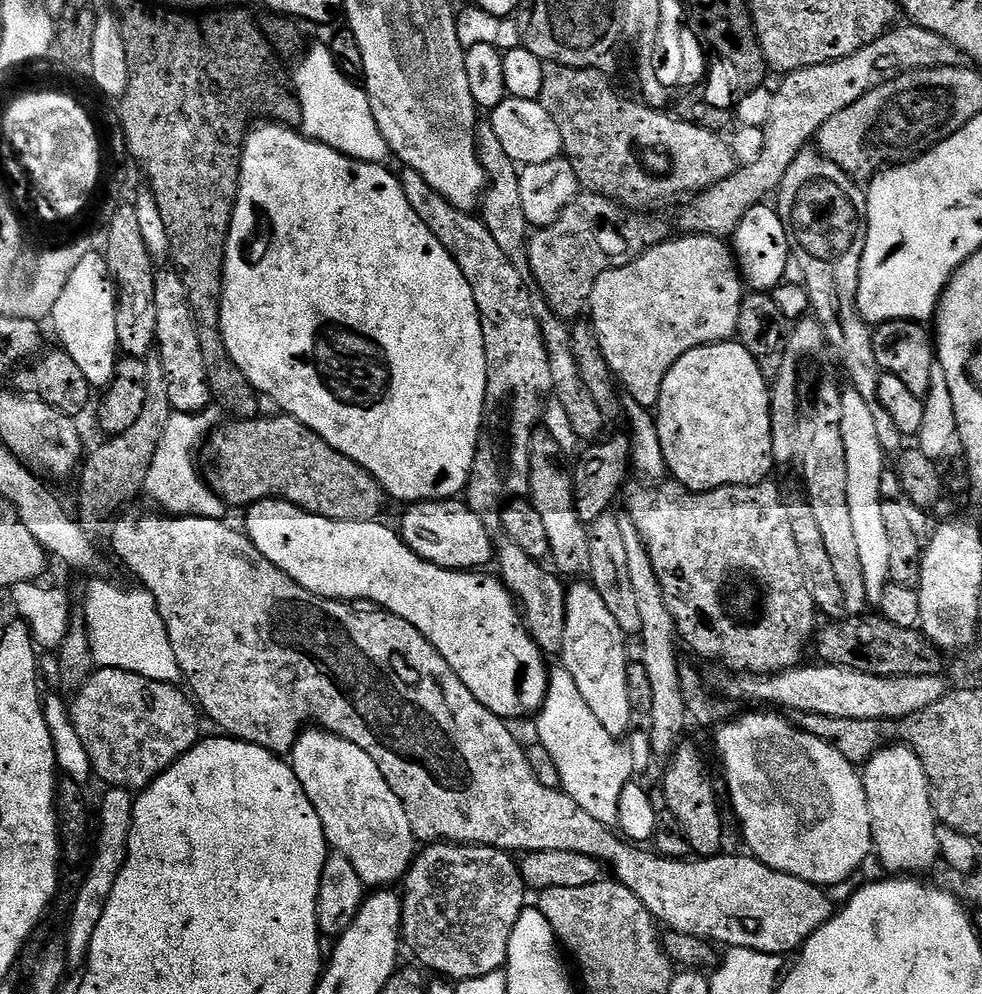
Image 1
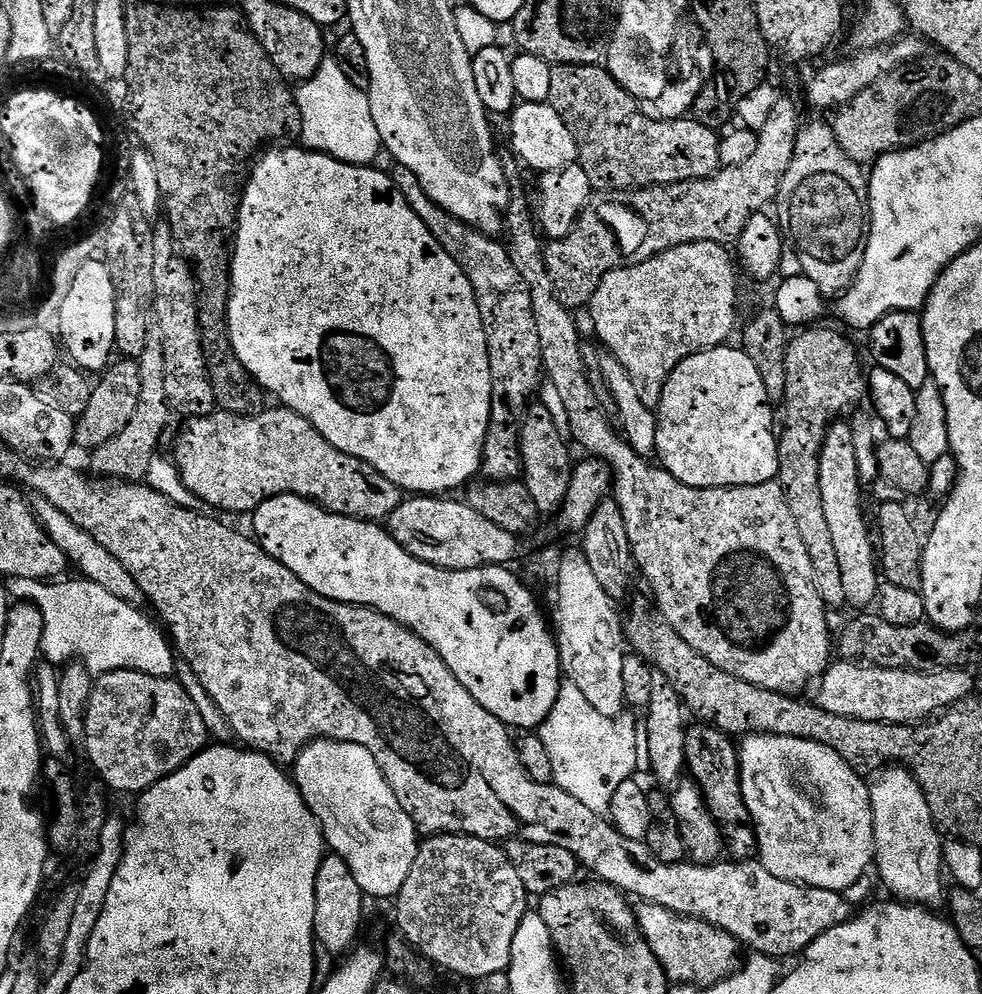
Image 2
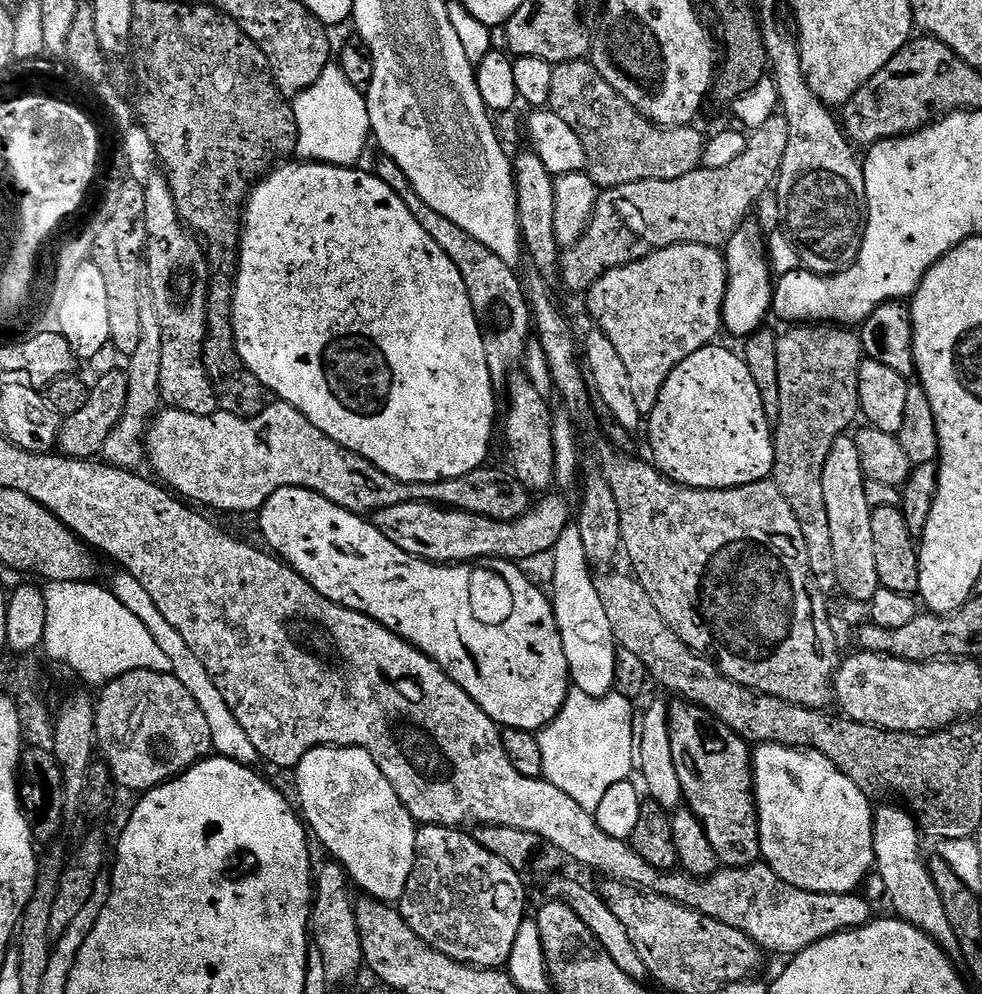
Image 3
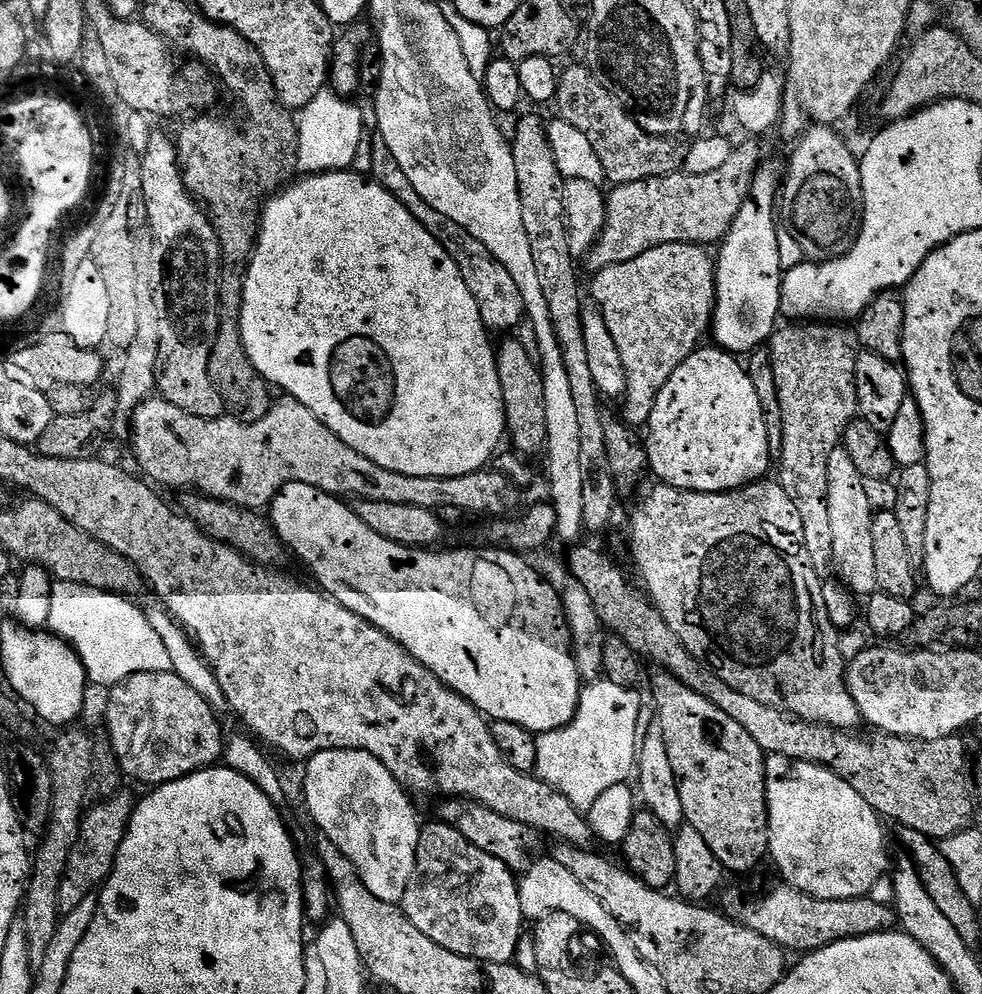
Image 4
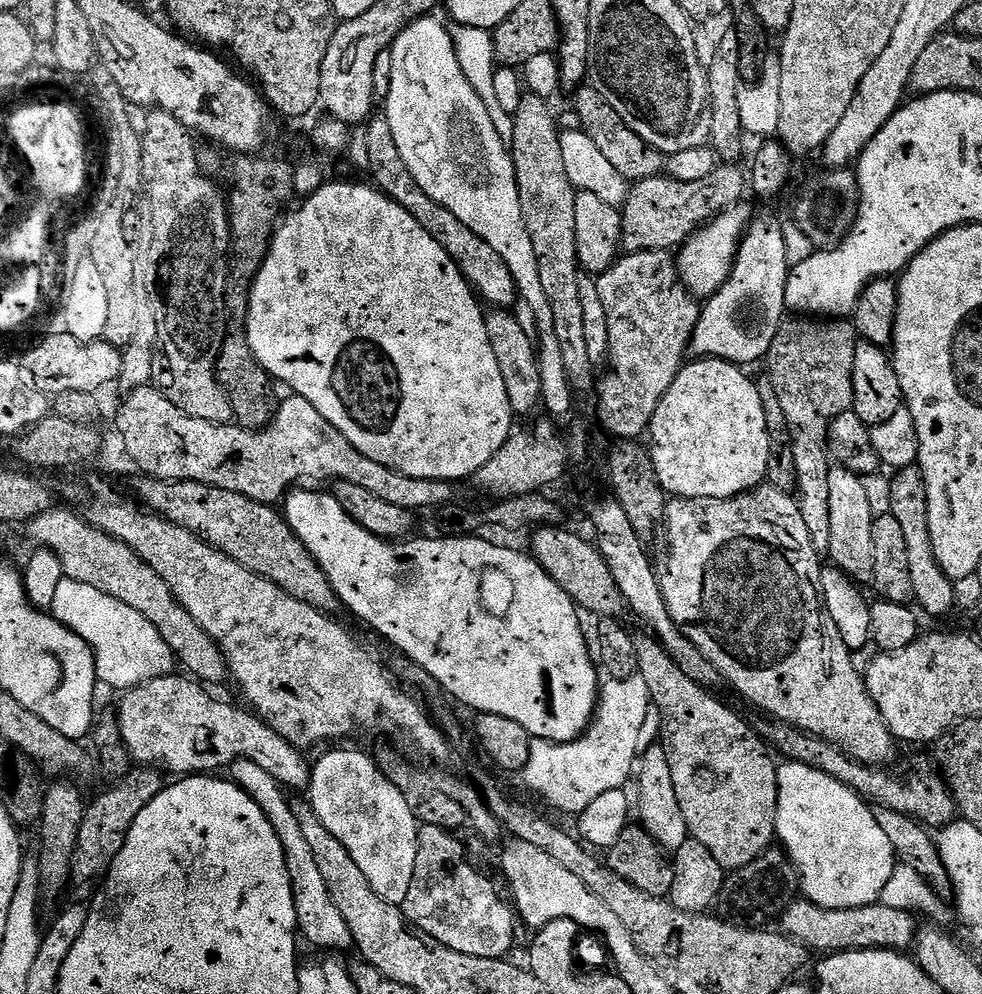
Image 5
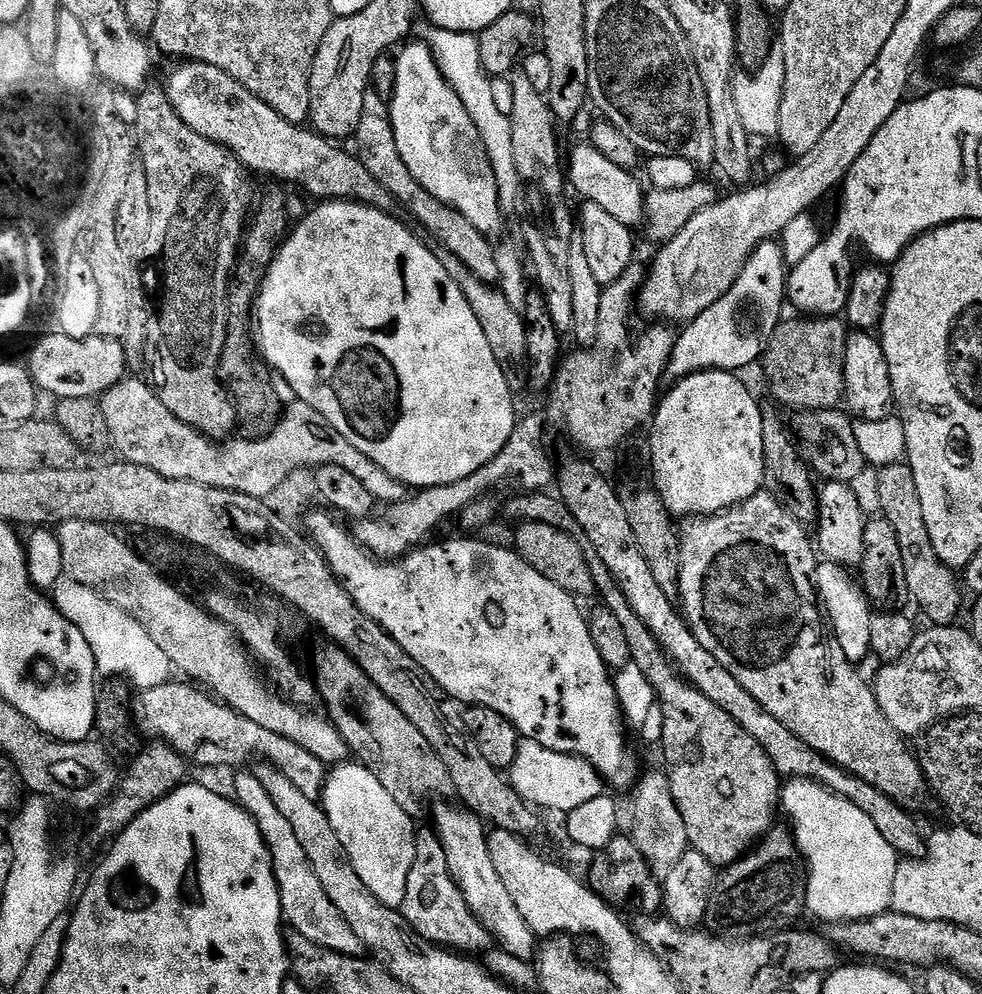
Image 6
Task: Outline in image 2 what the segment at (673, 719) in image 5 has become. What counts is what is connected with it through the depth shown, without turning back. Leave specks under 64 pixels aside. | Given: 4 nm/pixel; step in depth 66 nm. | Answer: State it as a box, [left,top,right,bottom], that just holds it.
[685,725,759,862]

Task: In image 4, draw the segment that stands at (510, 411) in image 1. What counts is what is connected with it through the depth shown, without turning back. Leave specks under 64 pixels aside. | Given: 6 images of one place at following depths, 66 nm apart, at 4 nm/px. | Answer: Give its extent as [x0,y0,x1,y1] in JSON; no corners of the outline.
[370,134,525,334]

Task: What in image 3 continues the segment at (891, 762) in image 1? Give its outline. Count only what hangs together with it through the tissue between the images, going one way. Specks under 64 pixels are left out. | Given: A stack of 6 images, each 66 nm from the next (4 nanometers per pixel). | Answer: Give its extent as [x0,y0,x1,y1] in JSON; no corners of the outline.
[872,804,959,953]

